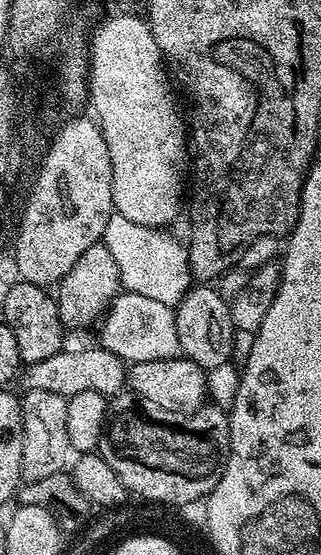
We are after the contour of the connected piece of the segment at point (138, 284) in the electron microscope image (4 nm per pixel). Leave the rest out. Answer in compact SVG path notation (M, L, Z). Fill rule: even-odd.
M114 213L107 221L104 244L111 249L111 258L119 265L119 277L124 290L131 293L143 293L143 297L152 297L154 301L163 301L163 305L173 307L180 303L185 292L191 286L189 274L189 252L186 244L181 243L170 232L155 227L144 227L127 221L127 217Z

